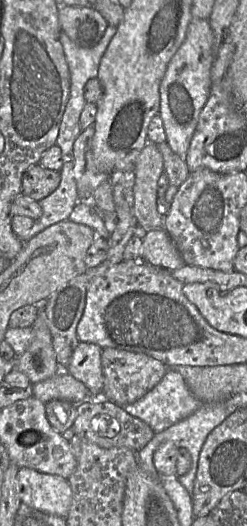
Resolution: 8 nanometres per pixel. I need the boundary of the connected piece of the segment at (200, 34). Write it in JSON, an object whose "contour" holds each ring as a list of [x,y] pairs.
{"contour":[[[193,18],[188,25],[185,40],[170,60],[160,84],[159,115],[166,133],[165,142],[182,158],[187,154],[200,112],[210,95],[213,60],[214,36],[209,20]]]}

